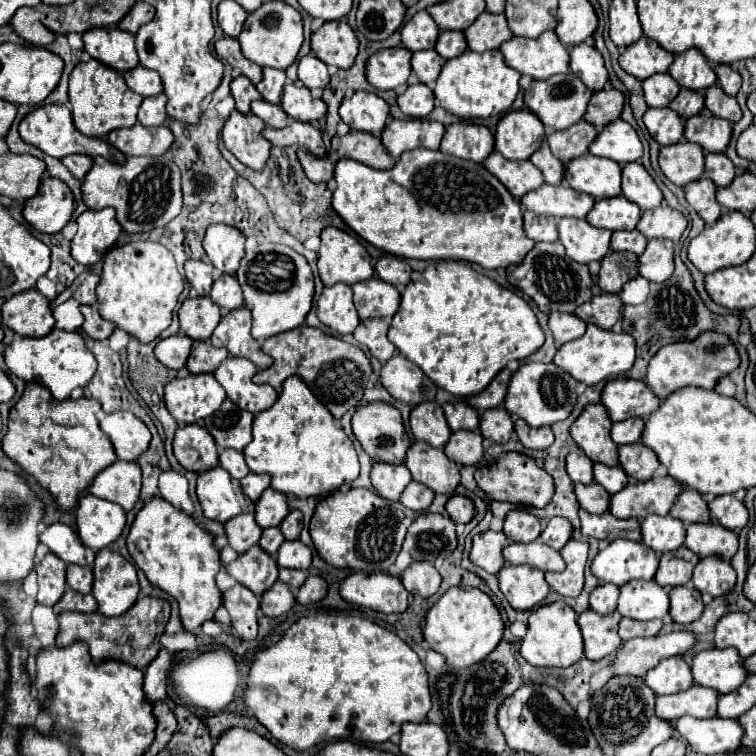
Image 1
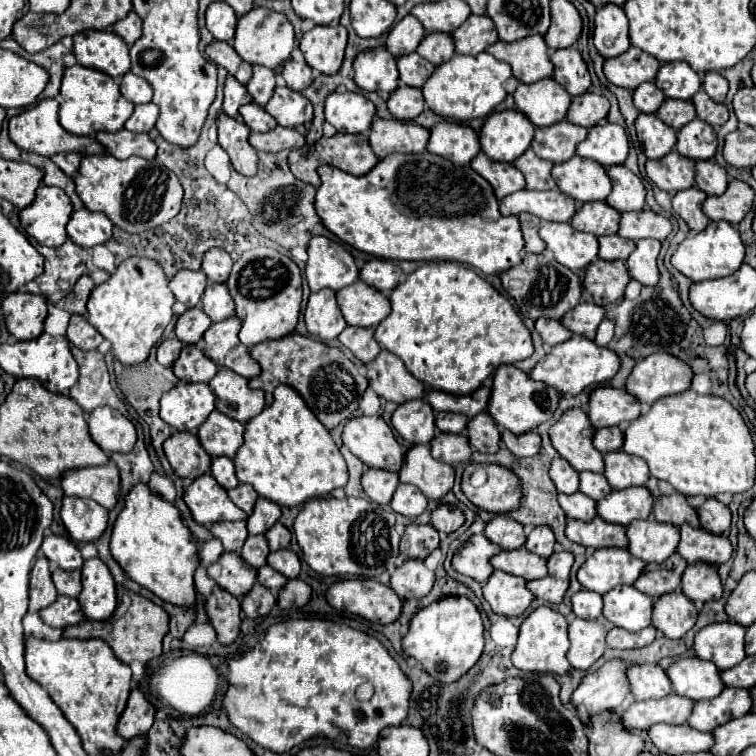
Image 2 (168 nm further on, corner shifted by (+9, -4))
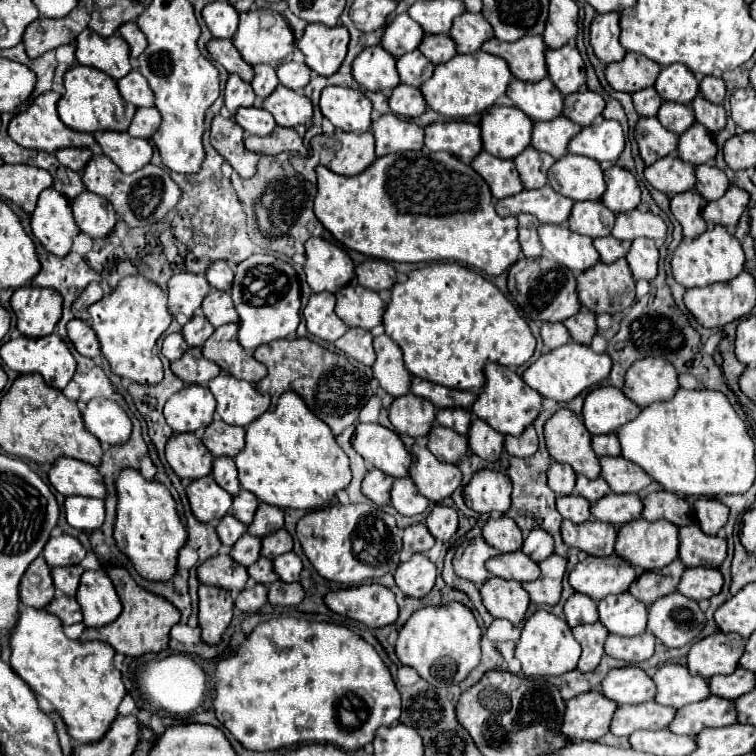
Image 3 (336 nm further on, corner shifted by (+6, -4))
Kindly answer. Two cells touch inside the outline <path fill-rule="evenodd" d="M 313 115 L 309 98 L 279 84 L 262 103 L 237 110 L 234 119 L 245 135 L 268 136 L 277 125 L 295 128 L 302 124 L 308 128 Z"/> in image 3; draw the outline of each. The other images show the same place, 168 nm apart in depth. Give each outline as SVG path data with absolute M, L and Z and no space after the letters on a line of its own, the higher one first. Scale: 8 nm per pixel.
M279 84L259 105L273 115L278 125L295 128L302 124L304 128L308 128L312 123L314 109L309 98L288 86Z
M259 104L241 107L234 119L244 130L245 135L268 136L278 125L273 115Z

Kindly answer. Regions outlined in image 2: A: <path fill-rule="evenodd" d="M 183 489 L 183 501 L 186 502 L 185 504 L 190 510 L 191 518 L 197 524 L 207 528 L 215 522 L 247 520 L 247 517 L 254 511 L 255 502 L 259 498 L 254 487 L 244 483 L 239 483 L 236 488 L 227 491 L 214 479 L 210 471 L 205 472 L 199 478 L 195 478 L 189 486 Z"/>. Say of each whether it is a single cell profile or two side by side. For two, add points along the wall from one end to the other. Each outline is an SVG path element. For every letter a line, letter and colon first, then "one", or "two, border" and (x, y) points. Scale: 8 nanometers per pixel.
A: two, border (227, 491), (227, 496), (247, 516)

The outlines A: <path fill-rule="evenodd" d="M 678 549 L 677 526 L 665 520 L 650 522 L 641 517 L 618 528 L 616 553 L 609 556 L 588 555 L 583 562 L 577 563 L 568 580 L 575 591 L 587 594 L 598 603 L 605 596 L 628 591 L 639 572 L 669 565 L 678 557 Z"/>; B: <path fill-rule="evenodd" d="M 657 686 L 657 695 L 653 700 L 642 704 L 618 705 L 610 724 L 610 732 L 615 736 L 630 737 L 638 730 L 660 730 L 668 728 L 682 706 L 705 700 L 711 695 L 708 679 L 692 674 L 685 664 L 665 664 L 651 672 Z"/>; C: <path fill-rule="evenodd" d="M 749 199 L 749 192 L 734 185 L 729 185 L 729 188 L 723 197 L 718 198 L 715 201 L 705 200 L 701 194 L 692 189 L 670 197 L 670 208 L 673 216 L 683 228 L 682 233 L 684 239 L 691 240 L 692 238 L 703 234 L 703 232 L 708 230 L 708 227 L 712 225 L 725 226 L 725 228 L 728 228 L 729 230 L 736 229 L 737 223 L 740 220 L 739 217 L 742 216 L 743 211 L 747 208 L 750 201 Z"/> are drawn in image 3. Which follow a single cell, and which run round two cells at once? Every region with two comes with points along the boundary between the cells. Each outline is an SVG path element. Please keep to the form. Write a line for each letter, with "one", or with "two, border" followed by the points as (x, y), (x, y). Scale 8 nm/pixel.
A: two, border (615, 553), (619, 553), (627, 558), (638, 572)
B: two, border (653, 699), (658, 703), (672, 705), (676, 709)
C: two, border (708, 201), (702, 208), (701, 215), (709, 225)

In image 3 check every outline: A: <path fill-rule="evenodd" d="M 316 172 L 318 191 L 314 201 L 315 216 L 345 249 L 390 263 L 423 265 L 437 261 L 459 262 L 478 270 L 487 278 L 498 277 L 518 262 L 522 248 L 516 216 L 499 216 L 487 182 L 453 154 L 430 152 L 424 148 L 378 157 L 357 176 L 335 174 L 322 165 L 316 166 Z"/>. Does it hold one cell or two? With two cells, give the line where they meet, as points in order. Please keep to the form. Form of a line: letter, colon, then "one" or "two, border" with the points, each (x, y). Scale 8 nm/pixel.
A: one

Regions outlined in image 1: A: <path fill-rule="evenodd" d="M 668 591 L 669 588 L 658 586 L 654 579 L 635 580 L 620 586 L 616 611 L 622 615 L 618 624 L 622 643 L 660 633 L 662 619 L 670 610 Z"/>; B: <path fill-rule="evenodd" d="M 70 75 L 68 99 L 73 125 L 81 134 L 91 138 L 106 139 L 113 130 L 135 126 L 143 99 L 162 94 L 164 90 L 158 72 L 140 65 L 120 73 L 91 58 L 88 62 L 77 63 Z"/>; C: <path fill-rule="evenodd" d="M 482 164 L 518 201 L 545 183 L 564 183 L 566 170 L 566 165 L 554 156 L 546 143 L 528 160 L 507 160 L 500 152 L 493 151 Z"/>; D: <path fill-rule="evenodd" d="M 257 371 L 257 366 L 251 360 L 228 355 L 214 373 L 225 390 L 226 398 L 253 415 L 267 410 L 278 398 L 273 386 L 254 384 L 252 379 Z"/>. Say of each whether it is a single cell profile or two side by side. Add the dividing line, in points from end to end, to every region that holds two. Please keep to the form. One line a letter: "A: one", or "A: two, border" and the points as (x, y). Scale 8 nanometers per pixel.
A: two, border (622, 617), (632, 617), (640, 620), (661, 619)
B: two, border (123, 73), (122, 78), (124, 82), (136, 93), (144, 97)
C: two, border (530, 158), (530, 161), (542, 173), (546, 182)
D: one

